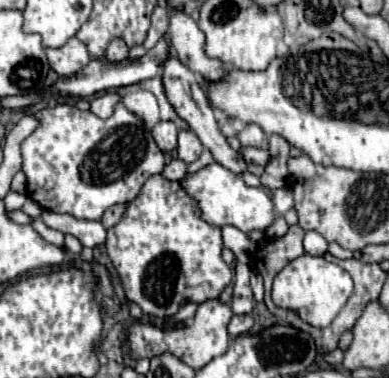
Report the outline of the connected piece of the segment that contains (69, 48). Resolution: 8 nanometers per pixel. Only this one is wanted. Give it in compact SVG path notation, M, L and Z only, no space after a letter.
M69 39L63 47L57 47L57 49L47 49L47 59L49 59L49 65L51 69L59 75L59 77L69 77L69 75L75 75L81 67L85 67L91 57L87 53L87 47L77 39Z

